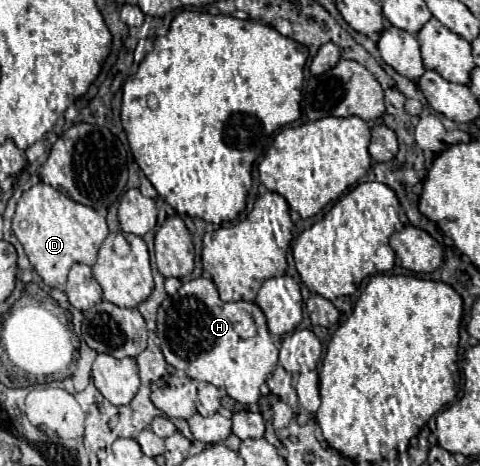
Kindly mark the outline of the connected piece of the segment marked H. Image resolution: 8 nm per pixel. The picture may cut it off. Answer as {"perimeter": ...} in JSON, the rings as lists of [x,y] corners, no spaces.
{"perimeter":[[[194,278],[194,282],[184,282],[174,296],[158,308],[158,328],[156,336],[160,338],[160,348],[168,364],[176,370],[186,372],[188,378],[214,384],[216,388],[226,390],[226,394],[240,404],[254,404],[260,398],[260,386],[274,372],[278,364],[279,349],[274,346],[270,332],[266,328],[266,318],[254,302],[222,302],[218,290],[210,278]]]}

